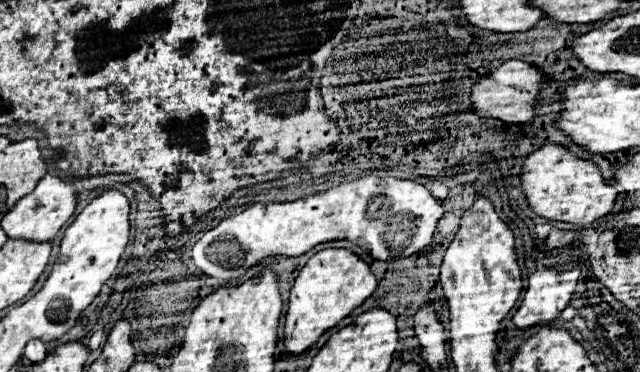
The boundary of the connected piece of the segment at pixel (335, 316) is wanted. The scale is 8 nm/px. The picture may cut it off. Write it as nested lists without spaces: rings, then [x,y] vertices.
[[[326,248],[314,254],[300,270],[290,290],[290,304],[284,322],[284,352],[290,356],[300,356],[310,350],[326,330],[338,326],[346,316],[362,306],[374,288],[376,278],[372,270],[350,250]]]

